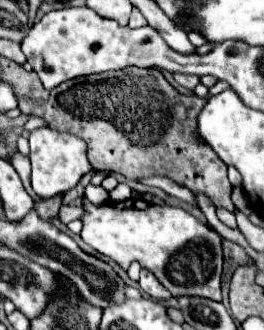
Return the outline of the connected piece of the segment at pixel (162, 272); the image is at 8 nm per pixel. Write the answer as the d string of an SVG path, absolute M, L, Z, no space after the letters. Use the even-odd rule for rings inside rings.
M84 199L84 209L84 227L80 235L88 247L110 257L122 269L128 269L132 261L138 261L152 271L174 297L206 297L222 301L220 235L202 225L196 217L180 207L160 207L146 203L144 199L126 199L122 203L104 203L100 207Z

